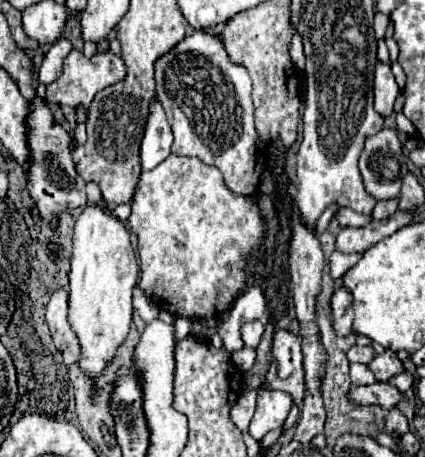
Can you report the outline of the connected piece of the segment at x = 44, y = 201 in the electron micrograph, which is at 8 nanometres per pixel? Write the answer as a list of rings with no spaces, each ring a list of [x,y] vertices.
[[[35,97],[35,107],[31,107],[31,115],[27,119],[29,125],[29,147],[31,147],[31,169],[27,171],[31,197],[43,219],[49,223],[55,221],[55,215],[63,209],[75,209],[87,205],[85,181],[77,175],[71,155],[69,155],[69,135],[67,131],[55,123],[45,101]]]

